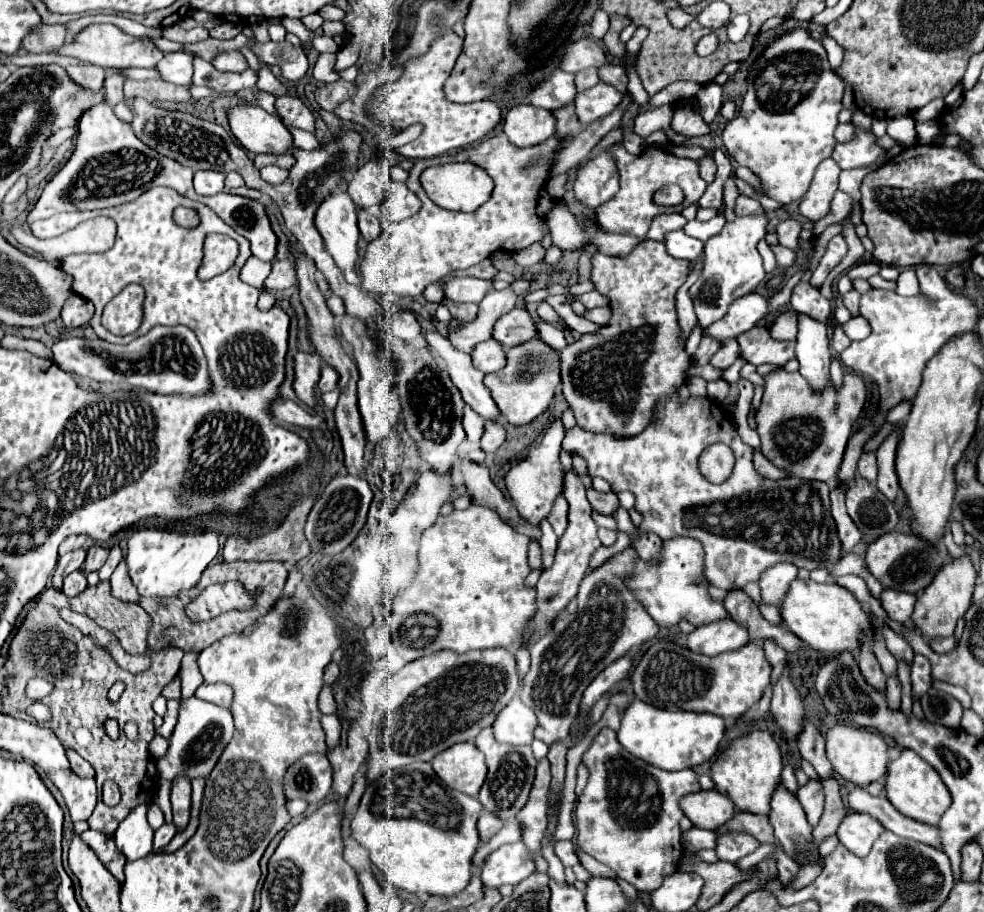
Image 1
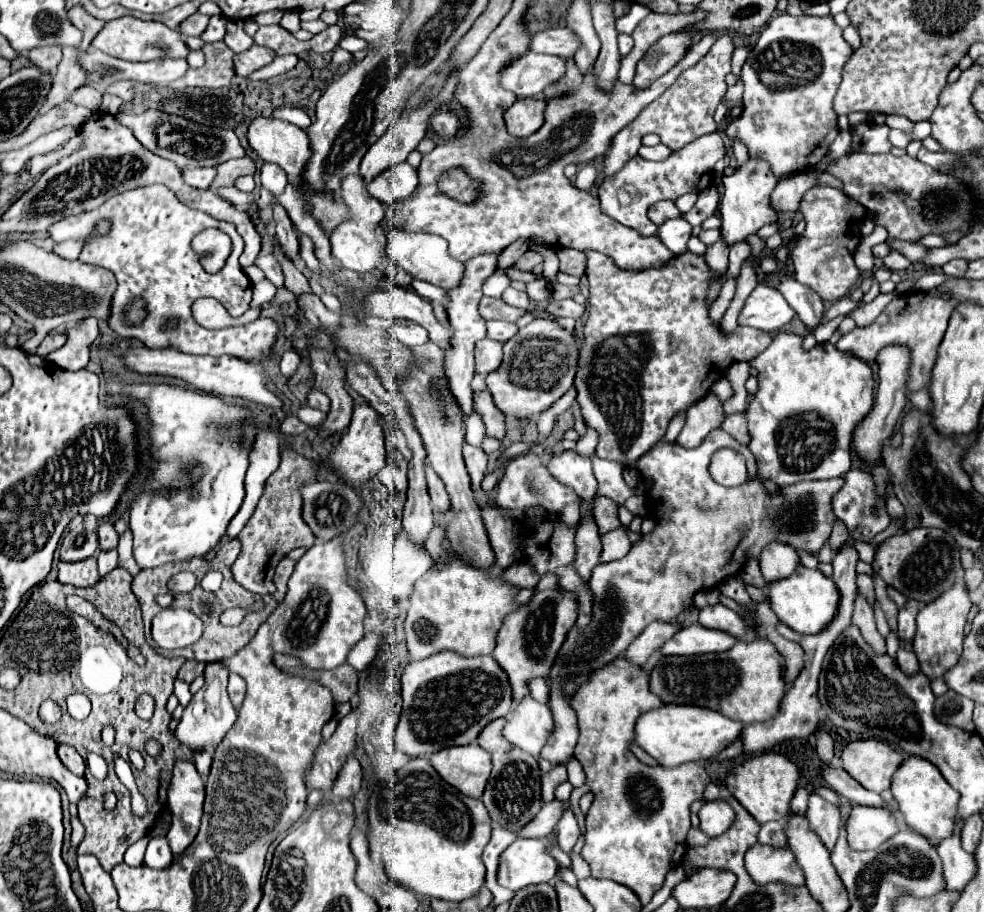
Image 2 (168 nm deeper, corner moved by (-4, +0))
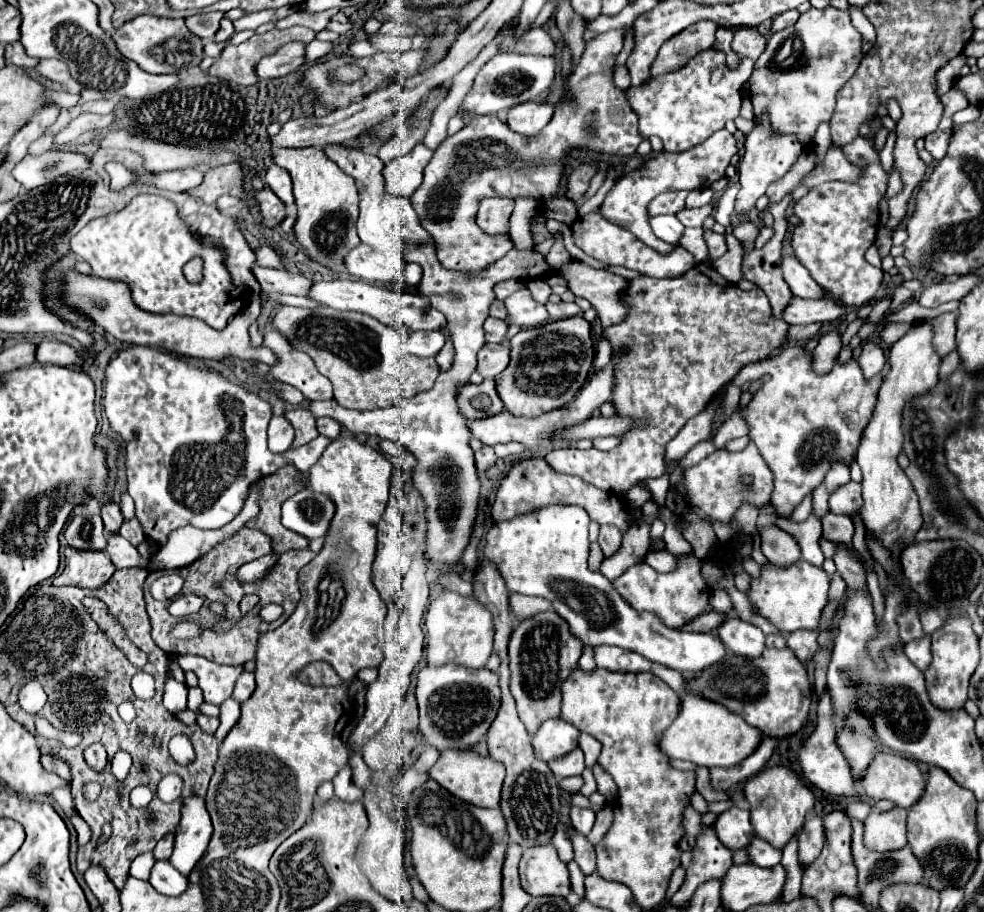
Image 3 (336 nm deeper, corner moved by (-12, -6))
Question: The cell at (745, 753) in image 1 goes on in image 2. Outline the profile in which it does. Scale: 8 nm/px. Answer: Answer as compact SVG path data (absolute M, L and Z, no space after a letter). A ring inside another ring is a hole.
M759 752L759 756L733 768L725 778L725 786L759 824L765 824L769 820L783 820L789 814L789 802L797 788L797 780L799 772L787 756L779 752Z

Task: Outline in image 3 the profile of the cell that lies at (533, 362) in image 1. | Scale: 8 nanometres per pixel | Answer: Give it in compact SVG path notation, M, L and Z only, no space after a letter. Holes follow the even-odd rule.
M583 316L555 320L537 328L527 328L511 340L511 362L495 378L497 394L505 408L515 416L541 416L557 410L575 398L577 390L589 376L593 364L591 324Z

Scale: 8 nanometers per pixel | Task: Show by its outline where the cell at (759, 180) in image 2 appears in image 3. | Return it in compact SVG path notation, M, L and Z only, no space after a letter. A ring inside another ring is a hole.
M763 114L763 118L759 118L753 126L753 130L747 134L745 138L745 154L739 160L739 194L737 194L737 202L735 202L735 212L731 216L733 226L737 226L737 216L741 212L749 212L757 198L761 194L765 194L767 186L775 180L781 178L799 158L799 154L803 152L803 144L799 142L799 138L795 134L779 134L771 128L771 120L767 118L769 114Z

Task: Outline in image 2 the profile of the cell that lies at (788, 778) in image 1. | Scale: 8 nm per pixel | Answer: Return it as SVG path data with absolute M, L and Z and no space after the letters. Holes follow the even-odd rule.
M797 786L793 800L791 800L791 814L805 814L807 798L809 798L809 790L803 786Z

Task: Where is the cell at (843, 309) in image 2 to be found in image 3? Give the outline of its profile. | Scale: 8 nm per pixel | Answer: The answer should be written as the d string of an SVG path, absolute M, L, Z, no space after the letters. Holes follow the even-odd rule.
M831 330L819 338L817 348L813 350L813 372L825 376L831 372L833 362L841 350L841 336L837 330Z

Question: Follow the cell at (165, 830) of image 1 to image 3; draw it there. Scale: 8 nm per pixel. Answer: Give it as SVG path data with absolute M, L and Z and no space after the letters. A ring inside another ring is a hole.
M155 862L149 882L163 896L181 896L187 890L187 878L179 874L171 862Z

